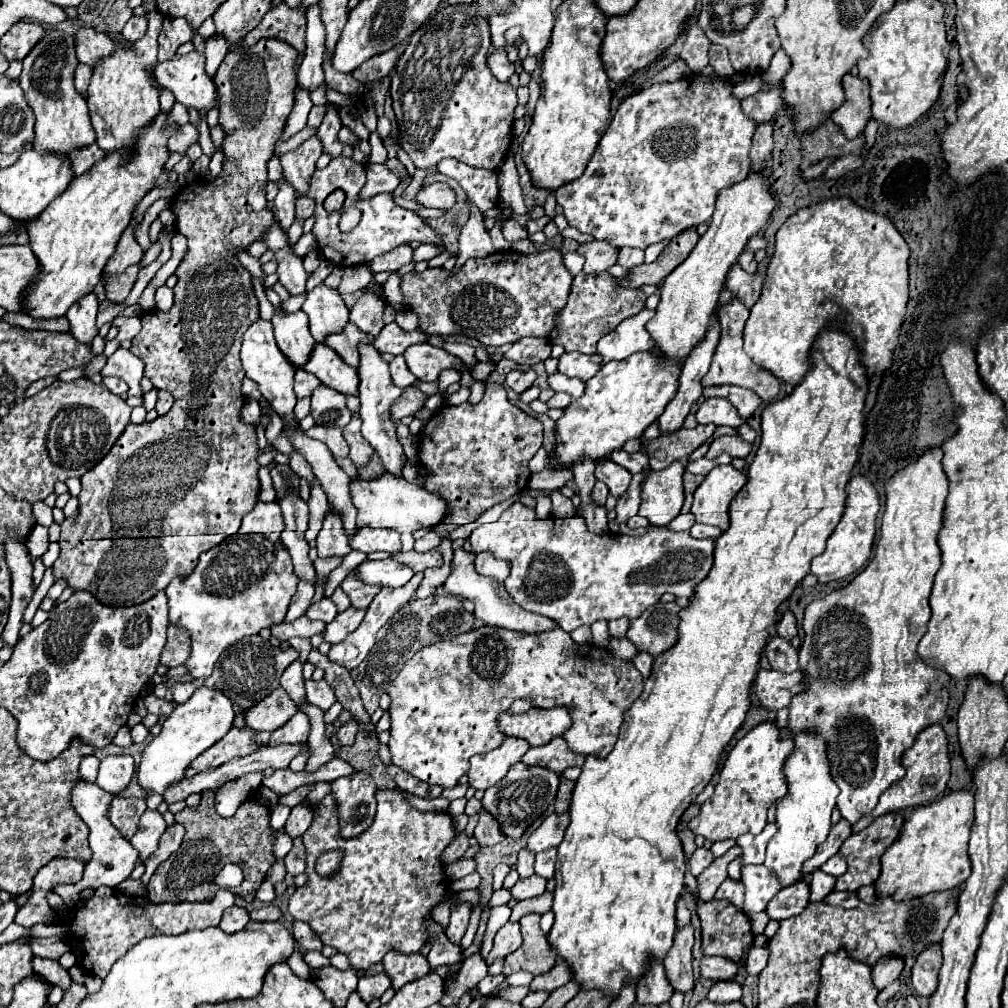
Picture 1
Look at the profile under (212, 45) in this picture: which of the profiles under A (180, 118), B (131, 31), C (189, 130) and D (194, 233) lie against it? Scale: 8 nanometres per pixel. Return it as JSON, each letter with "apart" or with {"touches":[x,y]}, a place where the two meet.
{"A":"apart","B":"apart","C":"apart","D":{"touches":[220,64]}}

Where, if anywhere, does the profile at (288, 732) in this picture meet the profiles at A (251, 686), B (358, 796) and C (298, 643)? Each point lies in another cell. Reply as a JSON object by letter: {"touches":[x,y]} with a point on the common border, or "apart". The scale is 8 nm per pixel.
{"A":"apart","B":"apart","C":"apart"}

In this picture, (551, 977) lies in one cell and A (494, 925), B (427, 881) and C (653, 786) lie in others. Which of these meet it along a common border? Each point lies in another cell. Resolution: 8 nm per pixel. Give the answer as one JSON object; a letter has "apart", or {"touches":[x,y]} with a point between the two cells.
{"A":"apart","B":"apart","C":{"touches":[569,966]}}

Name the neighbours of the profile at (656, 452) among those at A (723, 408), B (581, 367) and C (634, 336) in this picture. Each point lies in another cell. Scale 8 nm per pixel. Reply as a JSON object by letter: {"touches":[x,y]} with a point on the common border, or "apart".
{"A":{"touches":[708,423]},"B":"apart","C":"apart"}

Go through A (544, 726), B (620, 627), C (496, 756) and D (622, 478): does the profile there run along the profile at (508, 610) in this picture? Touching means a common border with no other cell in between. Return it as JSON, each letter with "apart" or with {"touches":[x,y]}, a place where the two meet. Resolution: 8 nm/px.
{"A":"apart","B":"apart","C":"apart","D":"apart"}

